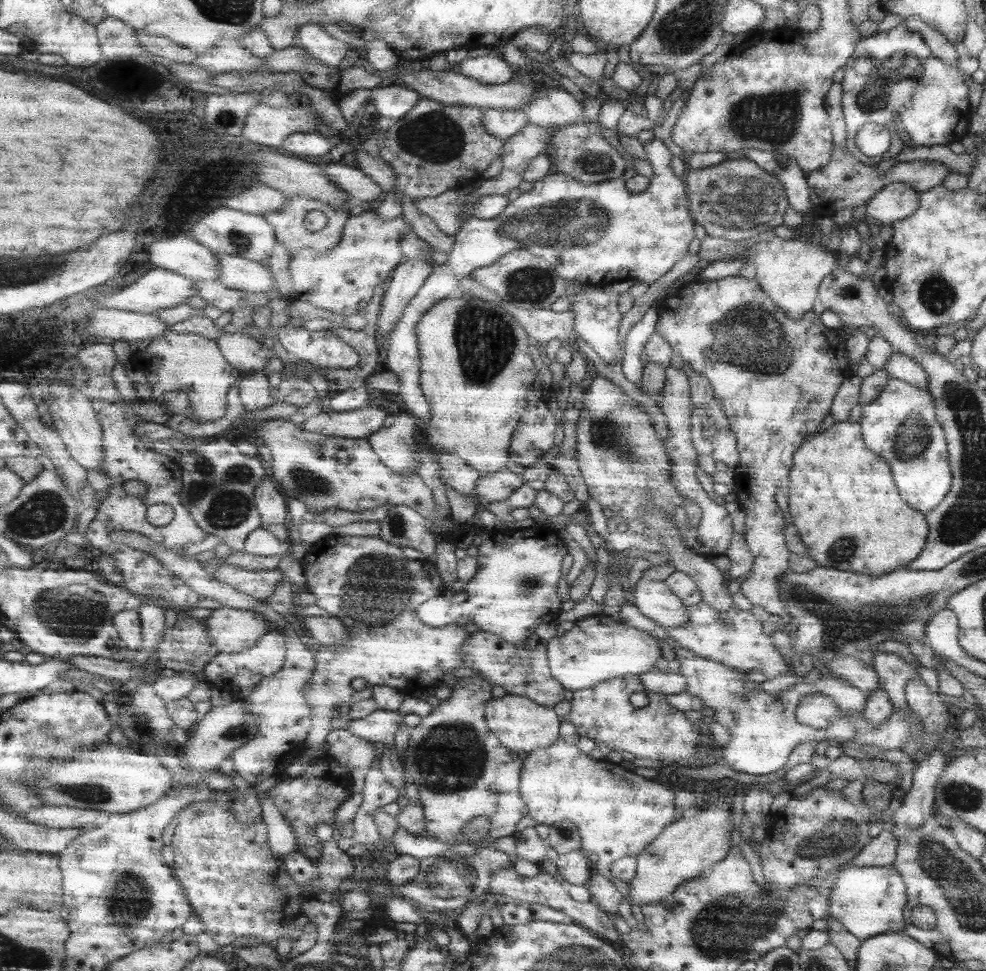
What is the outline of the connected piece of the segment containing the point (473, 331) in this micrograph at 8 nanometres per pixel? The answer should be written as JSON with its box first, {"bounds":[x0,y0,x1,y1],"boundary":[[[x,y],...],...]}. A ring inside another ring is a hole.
{"bounds":[418,296,536,476],"boundary":[[[474,296],[446,298],[439,302],[418,326],[423,360],[421,383],[431,402],[431,423],[427,425],[432,451],[441,456],[445,452],[462,457],[480,476],[504,470],[508,462],[508,446],[512,432],[527,406],[530,384],[536,378],[536,366],[528,354],[525,330],[511,314],[494,302]]]}

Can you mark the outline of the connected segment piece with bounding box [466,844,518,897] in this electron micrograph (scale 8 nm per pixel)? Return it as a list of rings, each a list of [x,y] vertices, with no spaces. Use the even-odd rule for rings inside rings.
[[[493,844],[488,847],[478,846],[475,855],[466,860],[475,868],[476,872],[476,888],[472,897],[487,894],[494,873],[500,869],[513,868],[516,860],[518,860],[517,856],[510,856],[504,851],[499,851],[495,849]]]

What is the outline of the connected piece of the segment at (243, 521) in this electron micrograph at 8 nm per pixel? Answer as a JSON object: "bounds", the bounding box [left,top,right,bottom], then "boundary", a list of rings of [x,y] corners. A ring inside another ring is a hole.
{"bounds":[180,436,272,551],"boundary":[[[226,436],[183,450],[180,464],[183,467],[183,489],[180,495],[196,522],[208,534],[223,539],[234,551],[247,550],[250,536],[264,526],[257,507],[257,488],[264,479],[272,477],[269,464],[260,456],[242,454],[236,441]]]}

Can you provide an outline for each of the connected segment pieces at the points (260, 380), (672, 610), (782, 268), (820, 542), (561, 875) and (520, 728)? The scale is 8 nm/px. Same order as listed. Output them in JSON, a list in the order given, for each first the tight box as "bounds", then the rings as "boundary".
[{"bounds":[241,370,275,412],"boundary":[[[264,370],[255,371],[241,386],[241,398],[246,410],[256,412],[274,406],[275,398],[272,390],[269,373]]]},{"bounds":[636,578,688,629],"boundary":[[[641,578],[636,584],[636,608],[653,620],[658,627],[672,629],[688,623],[685,605],[666,587],[664,582]]]},{"bounds":[697,236,836,320],"boundary":[[[707,236],[701,241],[697,256],[701,264],[712,263],[719,260],[744,260],[756,269],[755,281],[762,287],[768,298],[792,320],[800,320],[805,313],[812,311],[817,300],[819,284],[826,278],[833,276],[836,256],[828,253],[814,239],[783,240],[775,237],[770,242],[744,246],[732,243],[724,238]]]},{"bounds":[785,423,929,577],"boundary":[[[834,423],[800,445],[793,454],[785,492],[791,524],[798,528],[815,565],[880,577],[902,568],[922,552],[929,531],[925,515],[900,500],[892,478],[886,461],[864,444],[859,423]]]},{"bounds":[555,849,594,885],"boundary":[[[581,849],[558,855],[555,862],[558,867],[557,877],[566,885],[586,885],[594,872],[587,854]]]},{"bounds":[486,694,564,753],"boundary":[[[506,694],[500,698],[494,698],[487,702],[486,706],[487,727],[490,728],[492,734],[499,737],[499,741],[504,746],[509,747],[516,753],[519,750],[522,752],[532,752],[533,750],[550,746],[559,739],[559,728],[564,720],[561,720],[553,708],[548,708],[537,703],[535,700],[522,697],[516,694]]]}]

